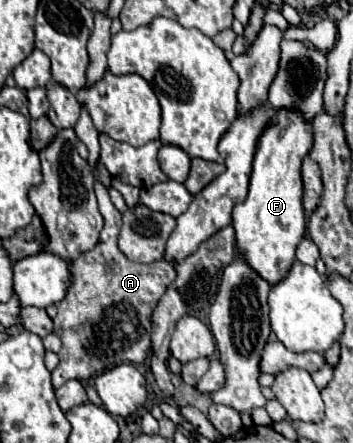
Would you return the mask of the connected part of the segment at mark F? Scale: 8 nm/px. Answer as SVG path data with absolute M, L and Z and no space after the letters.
M282 109L276 111L276 119L278 123L270 125L260 137L248 195L232 213L238 257L270 285L280 283L288 275L294 251L306 231L300 165L312 147L312 125L302 115Z

